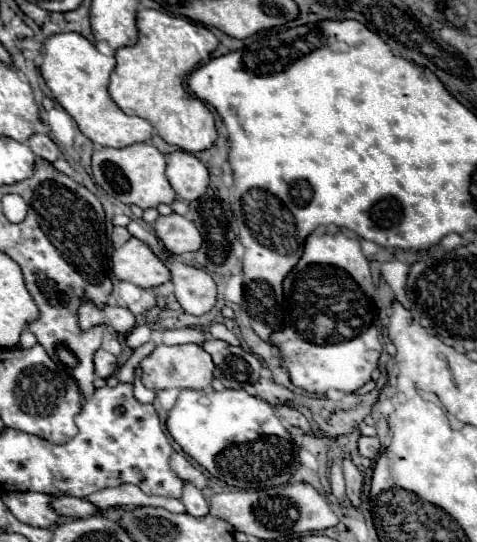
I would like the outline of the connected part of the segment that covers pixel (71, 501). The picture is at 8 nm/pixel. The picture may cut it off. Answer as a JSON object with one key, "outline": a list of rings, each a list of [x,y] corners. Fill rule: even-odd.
{"outline":[[[57,497],[53,501],[53,505],[55,505],[55,511],[61,517],[71,517],[71,519],[91,517],[91,515],[95,515],[95,513],[101,511],[97,505],[93,505],[91,501],[81,499],[81,497]]]}

